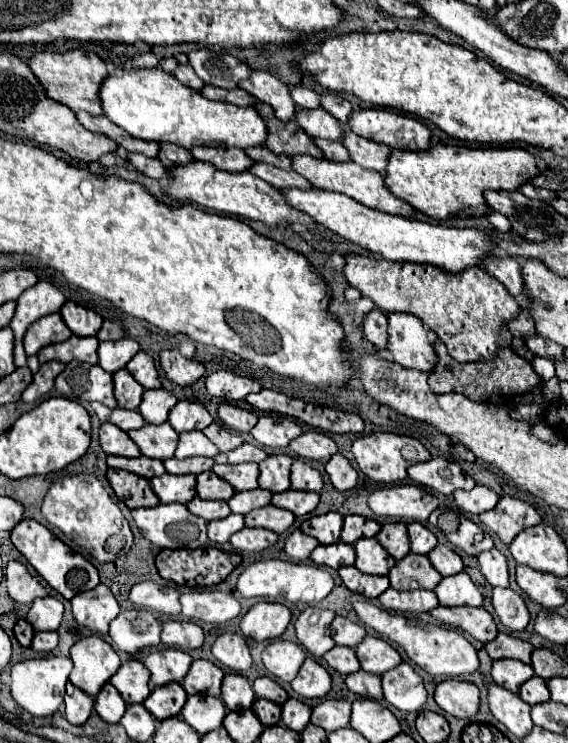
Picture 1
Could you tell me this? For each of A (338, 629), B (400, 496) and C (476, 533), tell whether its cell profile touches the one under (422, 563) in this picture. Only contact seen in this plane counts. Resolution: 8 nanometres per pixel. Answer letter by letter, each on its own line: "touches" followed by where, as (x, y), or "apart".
A: apart
B: apart
C: apart

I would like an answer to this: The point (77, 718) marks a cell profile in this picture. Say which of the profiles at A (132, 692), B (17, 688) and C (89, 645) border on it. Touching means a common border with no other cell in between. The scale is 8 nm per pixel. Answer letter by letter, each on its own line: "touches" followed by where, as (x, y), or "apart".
A: apart
B: touches (64, 694)
C: touches (81, 689)

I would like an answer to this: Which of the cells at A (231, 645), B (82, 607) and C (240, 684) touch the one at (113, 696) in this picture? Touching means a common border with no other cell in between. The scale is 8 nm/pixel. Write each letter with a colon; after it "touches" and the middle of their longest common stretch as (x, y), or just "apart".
A: apart
B: apart
C: apart

